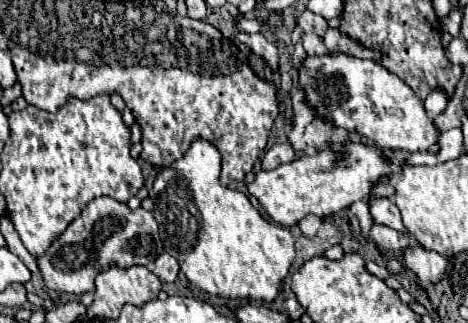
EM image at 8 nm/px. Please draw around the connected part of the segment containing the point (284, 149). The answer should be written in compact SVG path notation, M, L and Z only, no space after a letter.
M276 143L266 151L266 155L262 159L262 169L274 169L282 163L292 161L292 159L294 159L294 149L288 143L282 143L282 145Z

